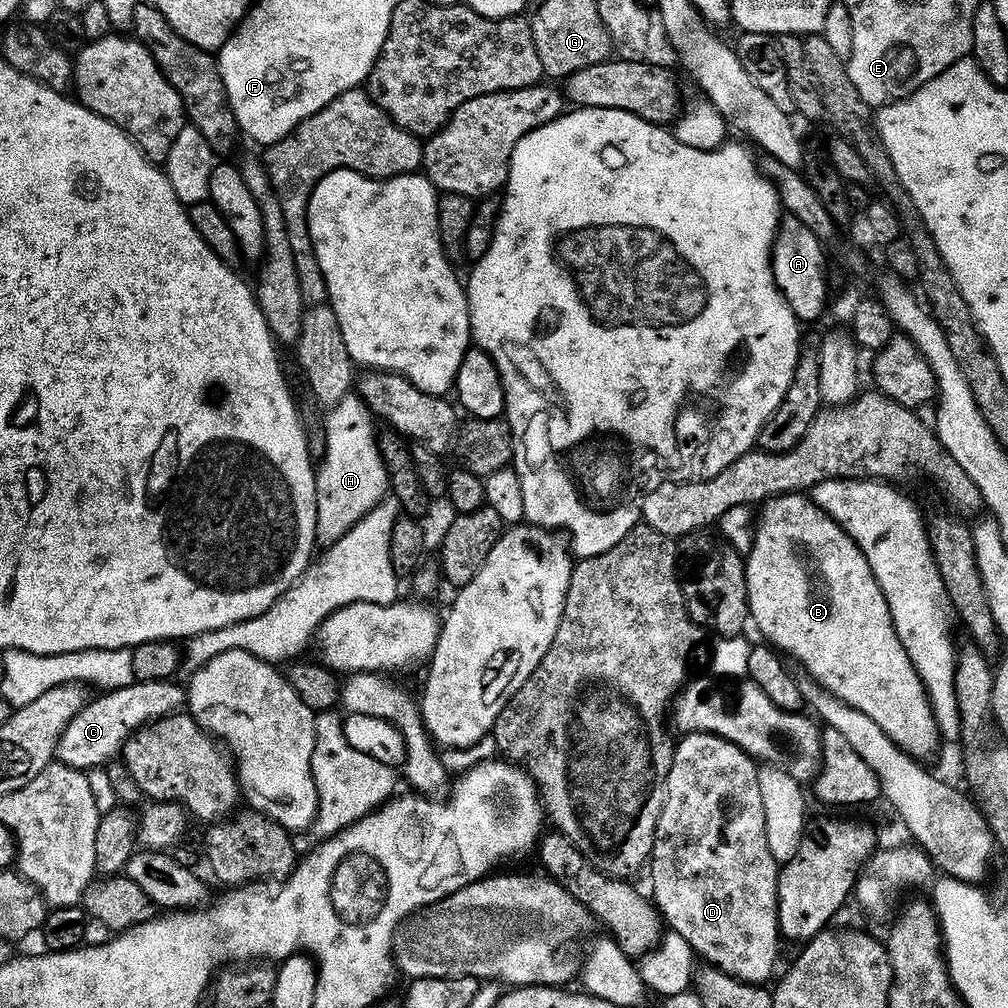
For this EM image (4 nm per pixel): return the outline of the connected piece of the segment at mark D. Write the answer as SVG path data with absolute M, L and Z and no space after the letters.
M693 732L691 734L684 734L679 737L678 743L672 749L672 761L670 762L670 774L664 783L664 805L662 806L662 814L658 814L658 822L656 823L656 833L654 834L654 842L652 843L652 855L650 857L650 869L652 868L652 892L650 891L651 899L654 901L663 923L669 929L678 934L682 934L682 938L686 938L686 942L691 946L693 953L697 957L704 959L705 965L722 970L726 974L730 974L734 978L738 978L747 984L759 984L761 986L767 985L773 979L772 971L776 968L776 955L780 952L780 942L782 943L782 935L779 928L778 916L778 898L776 897L776 877L778 871L778 862L774 858L774 854L770 854L770 846L766 842L766 814L762 810L762 790L758 790L758 764L751 756L738 746L734 746L730 741L723 740L721 736L710 736L707 732Z

